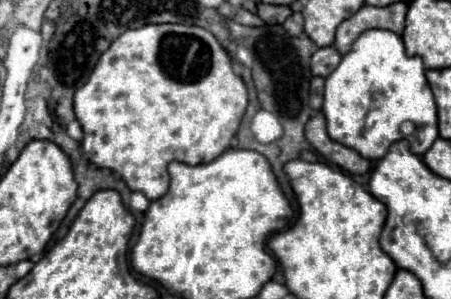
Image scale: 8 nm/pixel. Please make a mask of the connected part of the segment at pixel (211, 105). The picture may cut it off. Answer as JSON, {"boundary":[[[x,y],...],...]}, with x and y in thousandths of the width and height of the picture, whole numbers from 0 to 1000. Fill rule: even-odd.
{"boundary":[[[326,80],[273,107],[242,167],[224,181],[197,274],[166,308],[162,361],[184,428],[180,495],[197,542],[215,562],[259,575],[286,635],[317,642],[330,669],[348,669],[375,629],[370,548],[379,535],[432,555],[472,542],[508,495],[548,361],[548,288],[534,254],[517,241],[499,161],[455,94],[415,80]]]}

